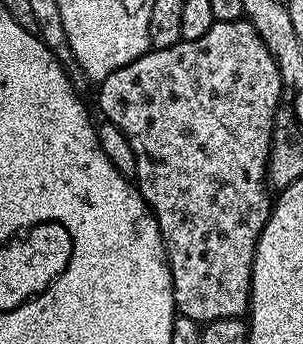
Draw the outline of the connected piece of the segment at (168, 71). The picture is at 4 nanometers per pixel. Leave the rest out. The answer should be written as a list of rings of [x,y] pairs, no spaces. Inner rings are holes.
[[[245,18],[227,23],[214,23],[204,33],[204,37],[191,39],[172,45],[151,49],[136,61],[129,63],[124,69],[118,69],[108,78],[101,80],[98,91],[98,107],[102,110],[101,118],[114,123],[128,137],[128,145],[132,145],[132,153],[136,153],[136,186],[146,198],[146,204],[154,212],[160,225],[162,240],[166,246],[166,260],[172,273],[174,286],[174,306],[178,315],[195,319],[198,324],[205,325],[217,319],[237,319],[245,316],[250,310],[250,282],[252,281],[252,265],[260,233],[270,216],[272,195],[268,190],[266,178],[266,160],[270,158],[270,148],[274,137],[274,117],[278,113],[282,101],[282,78],[278,72],[272,53],[260,41],[256,29]]]

